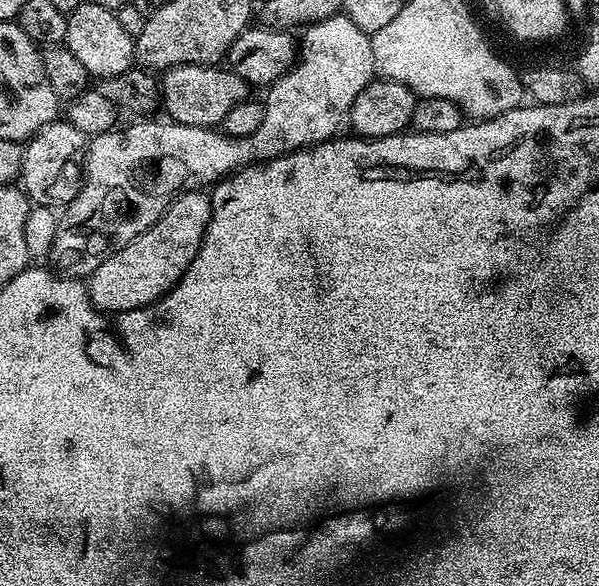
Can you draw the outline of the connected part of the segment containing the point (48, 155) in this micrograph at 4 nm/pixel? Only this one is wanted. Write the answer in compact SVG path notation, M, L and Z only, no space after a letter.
M66 120L47 124L24 145L20 183L28 199L38 205L64 207L77 194L79 184L73 179L81 174L87 138Z

